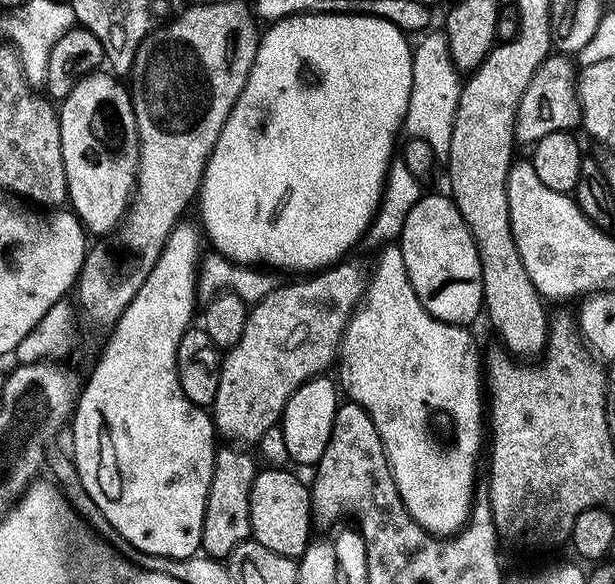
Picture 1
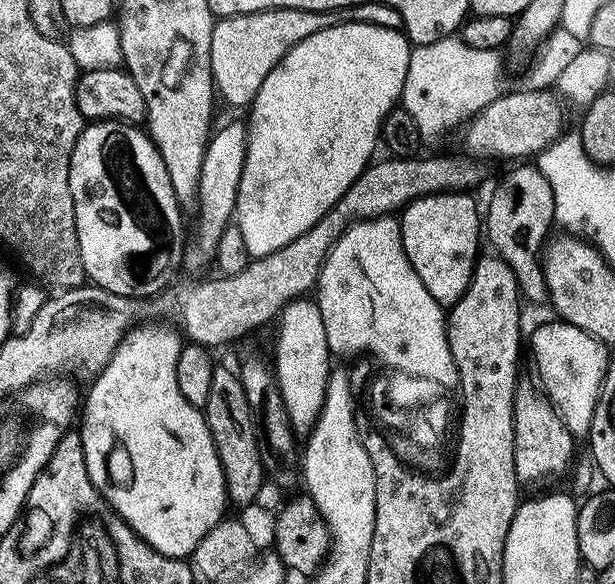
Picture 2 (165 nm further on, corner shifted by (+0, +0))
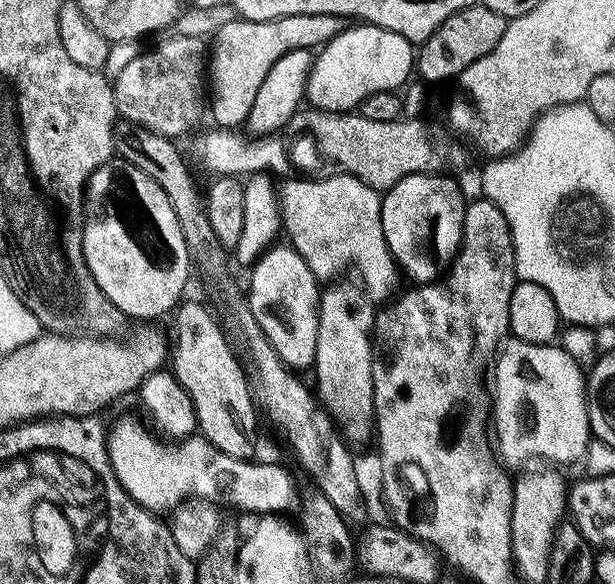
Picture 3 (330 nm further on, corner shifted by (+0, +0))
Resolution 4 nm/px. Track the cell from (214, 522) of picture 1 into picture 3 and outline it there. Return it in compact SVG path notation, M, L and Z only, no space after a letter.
M187 300L174 312L176 336L174 332L174 343L170 348L170 371L193 400L199 435L218 446L222 454L247 460L256 448L256 416L258 417L258 405L249 373L233 341L226 335L222 324L220 326L216 321L215 314L204 304Z

